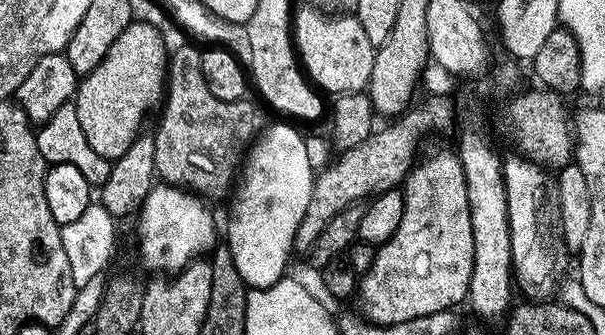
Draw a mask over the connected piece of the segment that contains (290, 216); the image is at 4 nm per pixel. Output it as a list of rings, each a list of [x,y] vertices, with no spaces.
[[[274,126],[266,142],[261,142],[253,147],[244,170],[244,177],[241,179],[242,187],[241,182],[237,187],[238,199],[235,200],[234,211],[230,214],[230,239],[228,239],[230,251],[236,260],[236,268],[240,268],[240,276],[247,287],[255,290],[272,288],[287,277],[286,265],[290,262],[290,254],[295,253],[294,241],[300,224],[308,212],[316,177],[316,169],[314,170],[313,164],[310,163],[310,150],[306,147],[305,140],[292,127]]]

